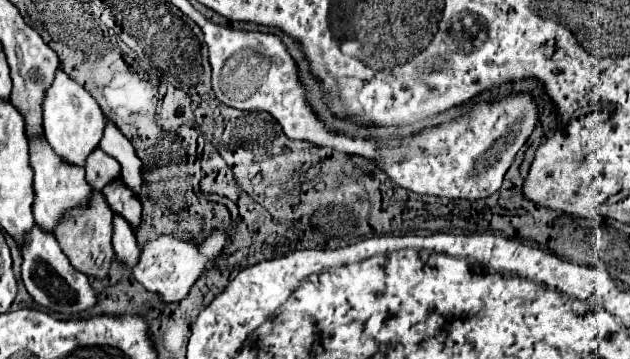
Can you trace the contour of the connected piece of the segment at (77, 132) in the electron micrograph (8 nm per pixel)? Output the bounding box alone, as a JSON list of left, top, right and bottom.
[41,70,105,166]

